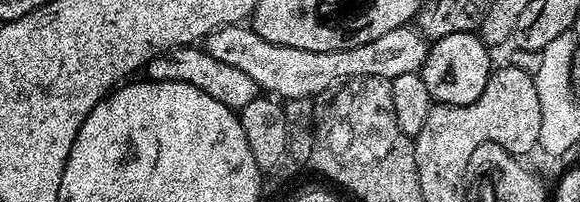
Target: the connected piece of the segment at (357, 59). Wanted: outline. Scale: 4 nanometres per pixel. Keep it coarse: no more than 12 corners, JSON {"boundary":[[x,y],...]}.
{"boundary":[[407,25],[352,49],[272,45],[253,26],[208,33],[204,50],[279,100],[348,79],[421,72],[428,40]]}

